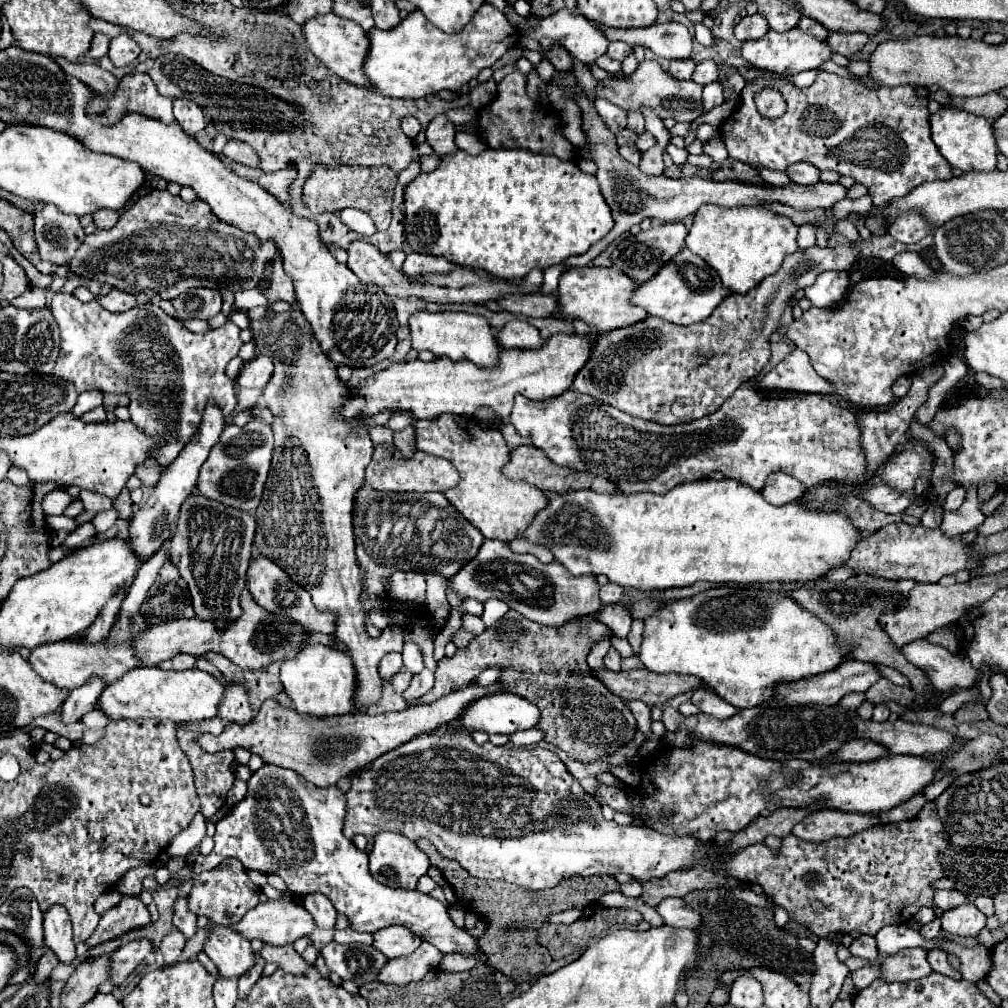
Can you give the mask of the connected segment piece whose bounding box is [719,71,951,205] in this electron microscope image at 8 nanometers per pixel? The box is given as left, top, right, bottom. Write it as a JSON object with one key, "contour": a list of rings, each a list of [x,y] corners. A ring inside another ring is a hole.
{"contour":[[[819,71],[815,83],[805,89],[799,89],[793,83],[785,81],[747,81],[739,95],[739,107],[719,127],[719,133],[729,151],[729,157],[733,159],[773,171],[787,171],[787,167],[795,165],[797,161],[807,161],[821,171],[833,169],[865,185],[869,189],[869,195],[873,195],[875,205],[885,205],[895,197],[903,197],[921,183],[935,179],[951,179],[951,167],[943,159],[943,155],[939,155],[939,149],[931,139],[927,97],[919,97],[915,93],[915,87],[911,85],[901,85],[893,89],[869,89],[853,77],[839,77],[827,71]],[[767,87],[777,89],[787,103],[787,111],[777,119],[761,115],[755,105],[755,93]]]}

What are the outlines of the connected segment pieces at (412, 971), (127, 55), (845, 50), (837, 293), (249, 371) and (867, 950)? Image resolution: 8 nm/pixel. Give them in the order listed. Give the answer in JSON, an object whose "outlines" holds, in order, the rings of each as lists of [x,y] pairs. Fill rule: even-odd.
{"outlines":[[[[423,941],[421,947],[415,953],[389,961],[381,969],[379,981],[381,983],[393,983],[393,985],[421,981],[429,971],[439,967],[439,959],[441,957],[443,955],[441,955],[441,951],[437,947],[427,943],[427,941]]],[[[121,33],[117,37],[111,39],[111,45],[109,45],[109,59],[113,61],[115,67],[125,67],[125,65],[131,65],[135,63],[137,55],[139,55],[139,45],[131,39],[129,33]]],[[[829,33],[827,37],[827,45],[831,47],[831,51],[841,53],[841,55],[851,55],[857,49],[861,49],[867,43],[869,35],[865,33]]],[[[825,271],[805,289],[805,297],[815,307],[837,307],[849,291],[849,271]]],[[[257,355],[253,361],[245,363],[237,377],[239,387],[253,387],[253,389],[263,389],[273,375],[273,361],[271,357]]],[[[859,935],[859,937],[855,937],[855,941],[851,943],[849,951],[851,951],[851,955],[855,955],[855,957],[865,957],[865,959],[869,959],[869,961],[873,961],[873,959],[879,955],[879,949],[877,949],[875,939],[869,937],[869,935]]]]}

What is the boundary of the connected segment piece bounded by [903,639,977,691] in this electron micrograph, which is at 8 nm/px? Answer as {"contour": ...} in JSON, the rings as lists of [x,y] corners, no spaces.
{"contour":[[[915,639],[907,643],[903,655],[909,663],[925,671],[937,691],[951,691],[955,687],[967,689],[977,679],[977,673],[967,659],[951,655],[945,647],[933,645],[927,639]]]}

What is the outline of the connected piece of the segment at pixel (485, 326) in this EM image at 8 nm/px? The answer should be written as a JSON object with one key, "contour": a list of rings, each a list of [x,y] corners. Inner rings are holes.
{"contour":[[[421,311],[409,319],[409,327],[411,327],[413,349],[417,349],[417,351],[429,349],[437,357],[449,357],[455,363],[461,359],[467,359],[483,369],[495,369],[499,365],[499,355],[501,355],[503,347],[499,347],[497,337],[491,331],[491,325],[481,315],[449,313],[449,311],[445,311],[445,313]]]}

